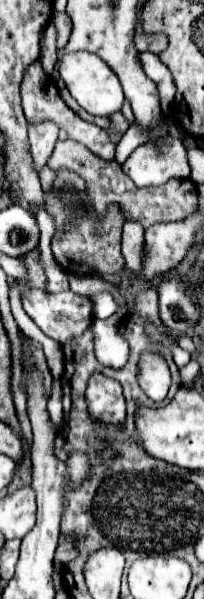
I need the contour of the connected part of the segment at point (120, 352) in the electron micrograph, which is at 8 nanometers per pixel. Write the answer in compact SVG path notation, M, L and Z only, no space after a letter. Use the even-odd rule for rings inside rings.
M112 315L104 321L96 319L92 323L92 333L94 333L94 353L96 359L112 369L122 369L128 361L128 341L120 335L118 331L118 317Z

